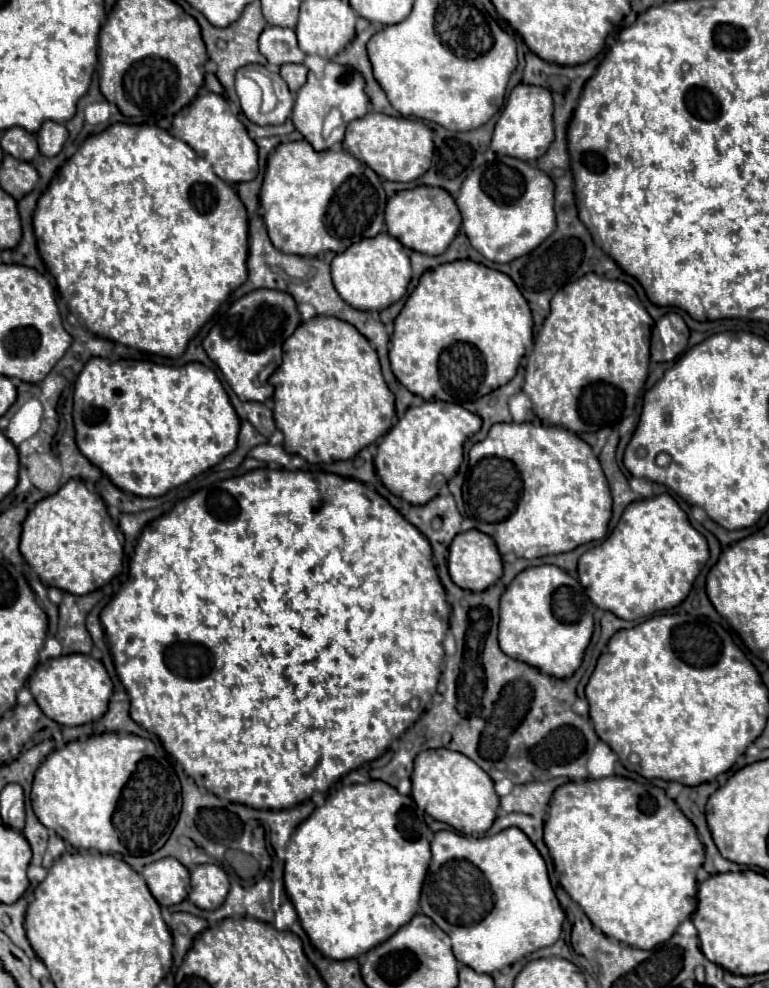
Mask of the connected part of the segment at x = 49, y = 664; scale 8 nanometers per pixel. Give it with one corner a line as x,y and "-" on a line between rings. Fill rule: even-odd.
69,654
41,662
29,678
29,690
47,718
65,726
79,726
95,722
107,712
113,682
99,660
87,654

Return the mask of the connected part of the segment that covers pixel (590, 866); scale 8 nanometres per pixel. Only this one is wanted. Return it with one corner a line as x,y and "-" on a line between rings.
607,776
607,778
601,778
601,780
585,780
585,782
567,782
563,786
559,786
555,790
551,798
551,804
549,804
549,818
545,820
545,844
549,848
549,854
553,858
553,866
555,866
555,876
559,880
559,884
563,886
563,890
573,898
573,902
577,902
581,906
581,910
587,914
587,918
591,920
591,924
595,928
599,928
603,934
619,940
619,942
625,942
629,946
635,946
635,948
643,948
643,950
649,950
665,940
669,940
677,926
689,918
689,914
693,914
695,906
697,906
697,878
695,878
695,872
697,868
703,864
705,860
705,852
703,852
703,844
697,836
697,830
695,826
691,824
689,818
685,818
685,814
679,810
679,806
667,798
665,790
657,788
657,786
651,786
651,784
639,784
631,778
623,778
623,776

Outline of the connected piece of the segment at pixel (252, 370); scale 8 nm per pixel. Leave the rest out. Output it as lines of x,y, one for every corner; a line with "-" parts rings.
265,288
253,290
229,306
223,318
203,340
203,348
207,356
219,366
239,400
263,402
273,394
273,386
267,380
281,364
283,342
295,332
299,322
301,316
295,308
295,300
289,294

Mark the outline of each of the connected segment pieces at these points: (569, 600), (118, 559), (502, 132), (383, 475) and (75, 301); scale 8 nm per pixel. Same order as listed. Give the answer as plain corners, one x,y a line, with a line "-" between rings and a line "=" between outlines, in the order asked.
543,564
519,572
501,596
501,620
498,643
501,650
529,666
539,668
555,678
571,676
581,660
593,634
593,610
577,578
559,566
=
69,480
27,514
19,550
43,584
71,594
89,594
121,572
123,546
115,536
107,506
81,480
=
517,84
507,100
505,110
501,112
495,132
491,138
491,150
495,154
505,154
521,160
537,160
543,156
553,142
553,100
547,88
=
429,400
423,402
421,406
411,406
405,412
405,416
381,438
375,456
375,470
391,494
407,500
409,504
425,504
431,498
435,498
439,488
447,484
449,478
457,472
459,464
463,462
463,442
469,436
473,436
479,428
481,428
481,418
459,404
=
113,124
105,128
101,134
89,136
79,150
61,166
57,176
51,180
49,190
39,198
37,210
33,216
33,228
39,244
39,252
43,254
47,266
51,266
51,274
57,282
59,294
67,300
73,316
83,320
83,324
97,336
119,342
129,348
137,348
143,352
179,358
189,340
197,334
197,330
213,316
213,312
227,300
229,292
239,288
247,278
247,212
243,202
239,200
233,186
225,184
215,176
211,166
199,158
185,142
171,136
167,130
147,124

